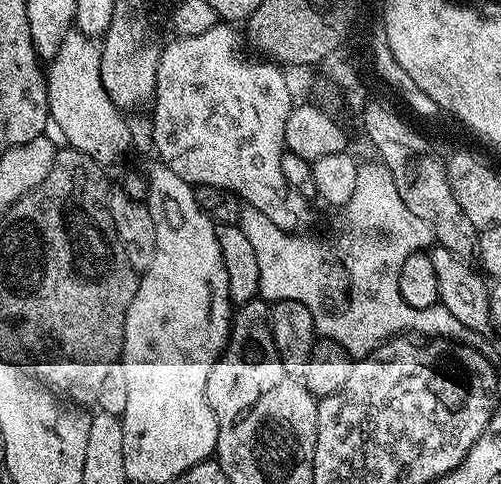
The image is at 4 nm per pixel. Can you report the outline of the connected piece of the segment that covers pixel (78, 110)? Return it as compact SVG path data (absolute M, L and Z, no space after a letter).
M78 31L66 33L55 57L50 58L47 78L48 120L45 135L57 147L70 146L84 152L100 163L115 161L131 145L131 129L127 126L124 110L116 107L111 96L105 91L102 79L101 49L94 40L88 39Z

